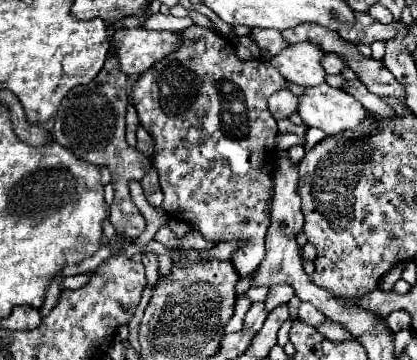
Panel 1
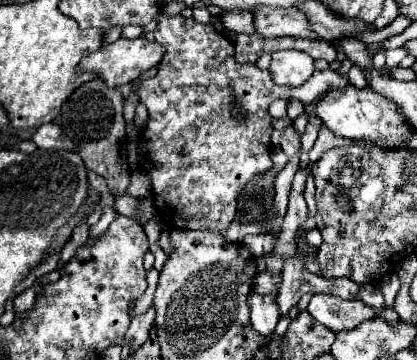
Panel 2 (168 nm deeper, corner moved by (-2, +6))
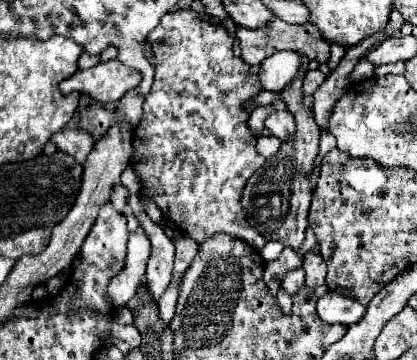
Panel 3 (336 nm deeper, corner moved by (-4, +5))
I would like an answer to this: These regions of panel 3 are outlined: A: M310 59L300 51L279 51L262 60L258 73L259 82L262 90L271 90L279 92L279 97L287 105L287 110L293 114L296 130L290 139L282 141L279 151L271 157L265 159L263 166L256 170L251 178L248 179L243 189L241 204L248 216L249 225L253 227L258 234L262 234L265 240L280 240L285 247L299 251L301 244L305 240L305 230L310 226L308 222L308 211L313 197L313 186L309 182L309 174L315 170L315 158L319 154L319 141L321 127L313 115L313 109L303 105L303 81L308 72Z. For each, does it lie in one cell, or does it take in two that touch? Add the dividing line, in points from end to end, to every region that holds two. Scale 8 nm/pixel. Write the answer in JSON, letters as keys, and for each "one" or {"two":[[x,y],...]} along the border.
{"A":{"two":[[297,51],[296,53],[301,61],[300,71],[279,93]]}}

